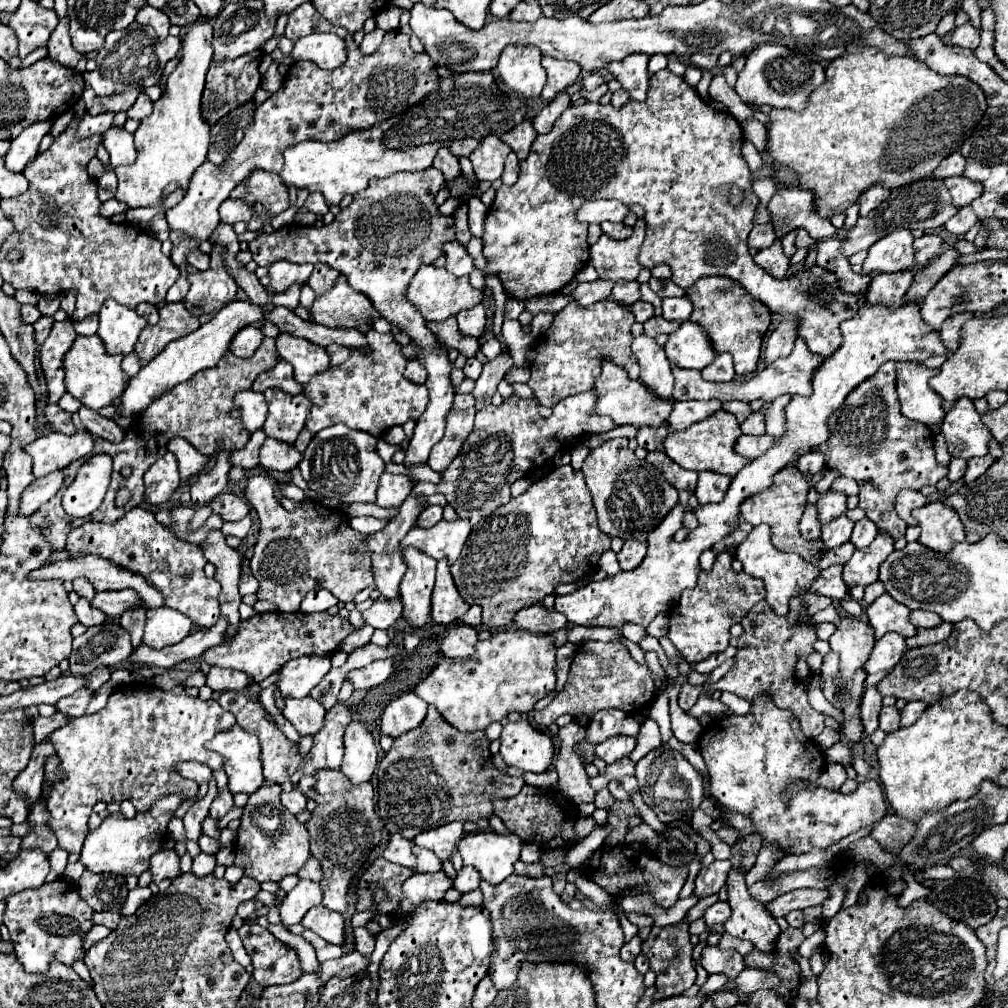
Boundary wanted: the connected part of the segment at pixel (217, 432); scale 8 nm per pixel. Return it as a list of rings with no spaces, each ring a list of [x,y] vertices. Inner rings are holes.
[[[265,338],[261,342],[261,346],[257,348],[257,352],[251,356],[251,358],[237,358],[233,356],[231,352],[227,352],[219,364],[215,368],[207,368],[203,372],[197,372],[197,376],[193,376],[189,382],[183,382],[179,386],[175,386],[173,390],[165,392],[163,396],[159,396],[153,404],[149,404],[149,408],[139,416],[141,420],[137,424],[131,426],[131,430],[125,432],[125,438],[121,444],[113,444],[109,440],[103,440],[103,438],[97,438],[95,440],[95,448],[89,456],[85,458],[79,458],[79,462],[73,462],[69,464],[69,468],[65,470],[65,482],[61,488],[67,488],[73,480],[75,480],[75,474],[77,470],[95,454],[109,454],[113,458],[113,474],[111,474],[111,484],[109,484],[109,490],[105,494],[105,500],[101,504],[101,508],[97,508],[97,512],[93,512],[93,516],[87,516],[87,518],[81,518],[81,520],[73,520],[73,516],[69,516],[65,510],[63,510],[63,504],[61,504],[61,496],[53,496],[47,504],[41,506],[41,512],[37,512],[33,516],[33,524],[45,524],[45,518],[47,522],[53,522],[49,524],[47,528],[47,538],[51,540],[53,548],[57,550],[63,550],[67,546],[67,536],[73,528],[81,526],[83,522],[89,522],[89,520],[101,520],[101,522],[115,522],[119,520],[125,512],[129,512],[131,508],[135,508],[141,500],[143,500],[143,474],[147,472],[147,468],[167,452],[167,442],[175,436],[181,436],[185,438],[187,442],[191,442],[201,454],[205,456],[211,456],[217,452],[217,446],[223,446],[227,450],[241,450],[247,440],[249,440],[249,432],[245,432],[243,424],[241,424],[241,416],[239,416],[239,410],[235,408],[233,404],[233,396],[241,390],[249,390],[253,380],[273,368],[275,364],[279,362],[279,352],[277,352],[277,346],[275,346],[275,338]],[[123,466],[131,466],[133,472],[129,478],[121,476],[121,468]],[[125,486],[131,490],[131,498],[125,506],[117,506],[115,504],[115,494],[117,490]]]

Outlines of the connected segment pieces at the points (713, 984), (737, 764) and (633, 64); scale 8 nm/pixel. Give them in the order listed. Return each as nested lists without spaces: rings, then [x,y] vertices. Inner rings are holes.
[[[711,974],[711,976],[707,978],[707,982],[701,986],[701,994],[703,994],[703,996],[711,996],[711,994],[717,992],[725,982],[727,982],[727,976],[723,976],[723,974]]]
[[[757,696],[753,702],[753,710],[747,716],[727,716],[727,718],[713,718],[701,738],[699,738],[699,750],[701,756],[709,768],[709,778],[711,778],[711,796],[721,802],[723,806],[741,812],[753,820],[757,826],[757,834],[765,838],[765,842],[777,842],[779,848],[785,854],[803,854],[809,852],[811,848],[827,848],[835,844],[837,840],[867,828],[869,824],[875,824],[881,820],[887,812],[887,804],[881,792],[879,782],[875,780],[865,780],[859,784],[859,788],[851,794],[841,794],[839,790],[827,790],[823,786],[817,786],[813,790],[805,788],[789,798],[785,802],[781,798],[781,792],[785,790],[785,784],[791,780],[811,780],[815,782],[817,776],[821,776],[821,770],[825,766],[823,752],[817,748],[813,740],[809,740],[795,718],[791,710],[781,710],[777,708],[767,696]]]
[[[631,54],[623,62],[611,62],[609,72],[621,82],[621,86],[629,92],[633,100],[645,100],[649,88],[649,70],[647,70],[649,56],[645,54]]]

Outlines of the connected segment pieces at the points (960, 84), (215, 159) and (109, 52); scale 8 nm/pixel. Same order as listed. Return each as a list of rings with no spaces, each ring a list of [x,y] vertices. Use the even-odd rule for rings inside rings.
[[[859,46],[855,52],[847,52],[835,58],[827,66],[825,76],[825,82],[821,88],[817,88],[817,92],[813,92],[803,112],[771,110],[767,146],[769,154],[763,158],[765,166],[753,174],[753,178],[773,176],[773,160],[793,168],[801,176],[801,184],[815,192],[815,206],[823,218],[829,218],[829,214],[845,212],[867,188],[875,184],[899,188],[909,182],[927,178],[943,158],[961,148],[987,108],[985,92],[973,84],[973,80],[967,80],[965,76],[941,76],[929,70],[929,66],[915,56],[885,56],[881,50],[871,46]],[[889,146],[909,148],[897,154],[887,154]],[[911,146],[937,146],[937,150],[935,154],[919,158]]]
[[[249,100],[211,126],[211,144],[207,152],[209,162],[219,166],[229,158],[233,148],[243,140],[245,128],[253,122],[253,114],[255,114],[255,100]]]
[[[133,22],[129,28],[113,30],[107,34],[105,46],[97,52],[97,68],[93,72],[85,72],[85,82],[95,90],[97,96],[125,92],[125,88],[147,88],[155,86],[161,78],[165,64],[177,56],[181,48],[181,40],[177,36],[167,36],[165,40],[157,40],[153,28]]]

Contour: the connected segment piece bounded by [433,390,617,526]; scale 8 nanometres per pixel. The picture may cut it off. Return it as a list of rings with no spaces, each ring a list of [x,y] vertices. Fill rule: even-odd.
[[[593,390],[573,394],[573,396],[567,396],[565,400],[557,402],[553,406],[553,414],[549,418],[543,418],[539,414],[537,398],[525,400],[517,394],[513,394],[513,396],[505,398],[503,404],[499,404],[499,406],[489,404],[487,408],[477,412],[473,432],[465,440],[461,452],[455,456],[451,466],[441,474],[441,484],[433,486],[435,492],[441,492],[447,498],[447,502],[455,508],[459,518],[467,518],[475,526],[479,520],[489,516],[497,506],[503,506],[509,502],[509,498],[511,498],[509,488],[515,480],[529,476],[529,472],[533,472],[537,468],[543,468],[549,460],[553,460],[553,456],[563,446],[577,442],[577,440],[583,440],[591,434],[601,434],[601,432],[609,432],[609,430],[617,428],[617,424],[613,424],[613,420],[609,420],[609,416],[597,416],[593,412],[595,404],[597,404],[597,392],[593,392]]]

